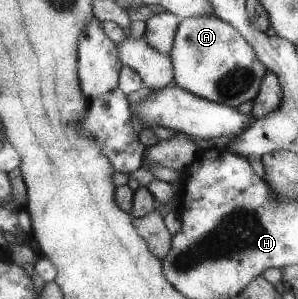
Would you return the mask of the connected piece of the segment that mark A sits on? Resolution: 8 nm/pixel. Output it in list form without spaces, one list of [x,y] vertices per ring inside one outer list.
[[[195,16],[183,19],[175,36],[175,48],[170,54],[175,64],[174,81],[180,88],[196,96],[233,107],[257,100],[263,88],[263,80],[269,74],[267,66],[258,58],[258,53],[247,38],[235,26],[218,16]]]

